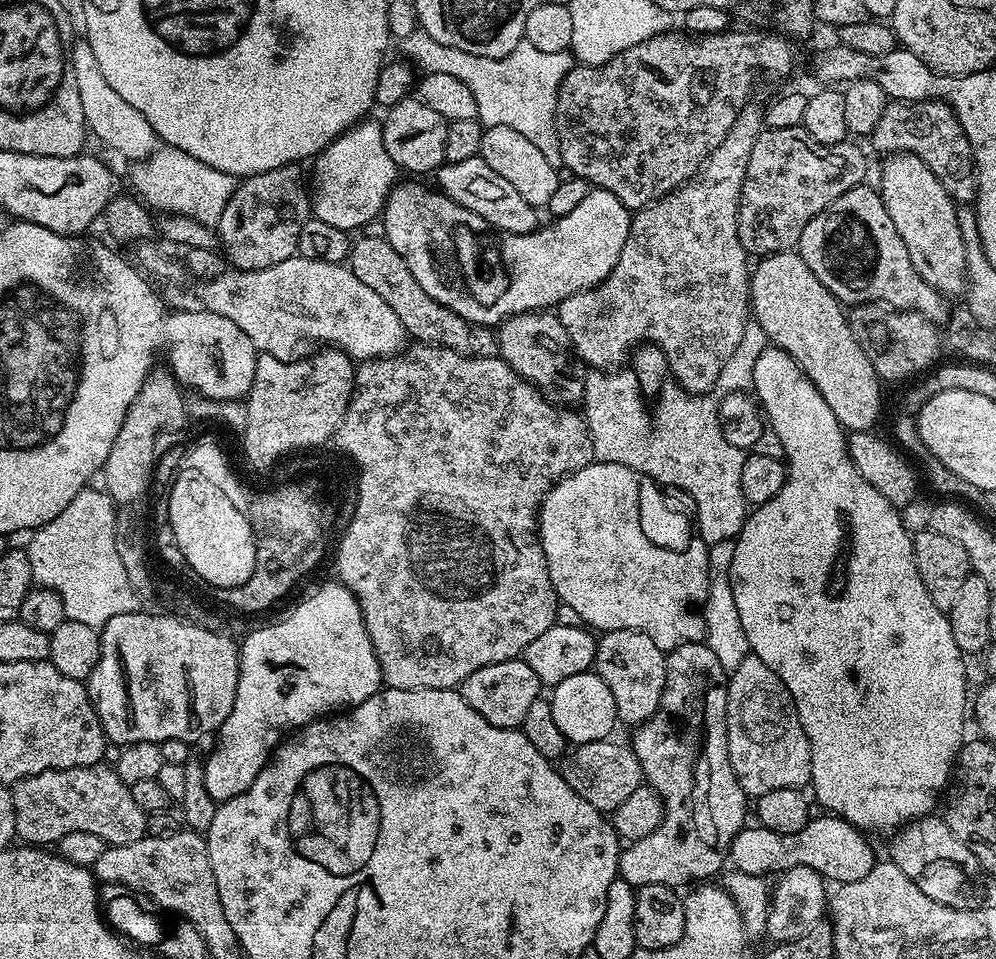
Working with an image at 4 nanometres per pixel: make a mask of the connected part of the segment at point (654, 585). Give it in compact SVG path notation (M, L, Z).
M599 462L590 463L582 470L578 470L564 480L558 481L544 496L544 500L540 504L538 535L546 558L546 566L550 570L550 582L556 591L556 599L563 607L565 604L577 616L573 616L577 621L583 622L589 629L600 634L606 632L623 633L625 630L645 632L650 638L654 638L654 646L671 650L683 644L695 644L705 639L704 613L702 609L704 600L708 597L709 545L705 544L704 539L699 534L683 536L680 533L684 528L684 524L680 521L679 514L672 512L671 506L662 497L656 496L656 491L658 491L656 481L651 480L649 476L644 476L630 466L622 466L614 462L606 462L605 464Z

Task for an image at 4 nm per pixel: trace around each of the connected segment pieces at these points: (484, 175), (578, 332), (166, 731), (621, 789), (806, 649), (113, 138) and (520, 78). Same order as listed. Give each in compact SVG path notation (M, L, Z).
M479 156L466 158L466 162L457 164L445 163L439 169L439 176L439 191L454 202L458 202L458 206L466 206L466 210L478 214L478 218L482 218L497 232L509 232L512 236L521 236L536 231L538 227L536 207L526 202L526 198L522 198L522 194L518 194L518 190L514 190L514 186L510 186L506 178L494 174L494 170L490 170L490 166L486 166L486 162Z
M749 102L738 114L734 126L730 126L730 134L726 134L726 138L722 138L722 146L714 149L710 154L710 158L696 171L691 180L686 181L682 187L674 189L660 200L654 201L653 204L648 204L645 208L639 209L633 215L630 234L626 238L626 246L622 246L622 254L618 254L618 266L614 266L614 270L610 270L608 277L601 284L596 285L595 288L588 288L585 292L574 294L558 305L558 315L562 326L566 326L566 334L572 343L572 351L581 361L584 359L589 364L587 366L589 369L619 369L623 365L620 363L623 360L625 363L629 359L630 353L639 348L640 345L656 344L666 354L671 379L679 384L685 392L689 394L708 394L715 389L718 374L722 372L722 366L726 366L726 362L730 362L730 354L734 354L734 350L738 350L738 342L742 340L744 327L750 323L750 257L738 238L738 222L736 219L738 218L742 182L746 178L746 166L750 162L750 150L754 150L754 142L763 131L765 131L764 108L760 106L755 108L755 103Z
M143 610L117 614L99 629L99 634L98 666L94 666L86 687L105 737L111 743L113 740L116 746L138 742L160 745L170 738L195 742L203 736L211 737L222 722L226 722L230 710L234 710L234 694L238 694L240 677L240 649L231 635L211 632L171 614L151 616Z
M609 738L575 745L562 760L564 780L570 790L605 814L611 814L615 808L622 806L622 802L626 802L626 798L645 783L644 771L634 750L627 743L615 744L614 741Z
M770 346L766 350L762 350L761 356L758 357L758 362L754 362L754 382L752 383L752 388L754 389L754 396L758 401L759 407L769 416L770 431L778 434L778 438L782 438L782 446L784 447L786 457L786 479L782 490L777 496L770 498L770 502L753 507L747 513L742 530L736 535L734 562L730 562L730 586L734 590L734 603L738 605L738 614L742 617L742 630L746 630L746 638L748 639L751 655L762 658L762 662L766 662L766 666L770 666L770 670L774 670L774 674L778 674L778 678L782 678L786 690L790 690L792 701L798 710L798 718L802 722L802 730L806 730L806 738L810 742L810 754L812 755L812 782L810 792L814 800L814 795L816 795L816 800L824 807L821 809L825 813L833 816L841 816L843 820L850 822L865 834L873 834L872 832L888 832L887 834L892 834L903 828L908 821L921 820L923 816L929 815L935 809L932 807L935 806L936 799L939 796L941 799L942 793L947 789L952 779L952 773L956 766L956 758L960 755L960 747L966 742L966 735L964 736L964 712L966 716L966 709L970 704L968 680L964 677L964 660L966 660L966 656L965 653L958 650L958 642L954 642L954 634L950 634L950 622L946 613L938 610L938 606L934 606L934 602L930 602L930 594L926 594L926 586L922 586L922 578L918 574L918 566L914 562L913 533L911 531L908 532L903 518L900 517L903 515L898 511L896 505L889 502L886 498L882 498L882 494L878 494L878 490L874 490L874 486L870 486L870 482L866 482L866 478L862 478L862 474L858 474L858 470L848 453L846 429L838 422L838 418L834 418L834 410L830 410L830 406L826 406L826 398L822 398L822 394L818 394L814 382L810 382L810 378L806 378L806 374L794 362L794 358L790 358L790 354L786 354L781 348Z
M86 38L71 43L69 49L74 82L77 83L78 98L81 99L83 118L89 133L114 151L126 156L130 162L139 162L150 157L160 146L160 139L150 122L146 121L130 102L122 98L110 82L103 77L102 69L95 59L93 47Z
M423 30L399 41L398 48L401 52L399 55L421 73L451 74L466 82L474 94L474 102L478 102L478 119L484 128L510 126L510 130L518 130L518 134L530 138L530 142L542 150L550 166L561 167L556 161L556 155L560 153L556 133L556 95L566 74L574 66L571 51L546 54L523 39L518 46L514 46L514 50L510 50L510 54L502 58L482 58L478 54L466 54L466 50L458 50L454 46L445 46Z

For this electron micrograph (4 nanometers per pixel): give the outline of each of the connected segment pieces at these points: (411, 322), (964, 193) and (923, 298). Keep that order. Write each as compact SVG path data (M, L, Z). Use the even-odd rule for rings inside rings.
M383 235L359 236L352 240L352 248L348 251L346 261L347 267L351 268L358 282L366 282L366 286L370 286L370 290L379 294L382 302L386 302L386 306L390 306L390 310L398 314L398 322L402 322L405 333L413 341L454 350L463 356L499 356L500 344L496 341L496 332L489 325L466 322L466 318L454 314L454 310L430 298L430 294L426 294L426 290L418 286L418 278L410 274L398 250L394 250L394 246L390 246L390 242L384 239Z
M893 99L886 106L886 110L882 110L882 118L878 121L878 126L874 126L870 143L878 151L884 152L883 154L909 152L918 158L922 158L922 162L926 162L926 166L930 166L930 170L938 178L938 182L942 182L942 186L953 200L964 206L971 205L975 201L978 173L976 171L976 160L972 156L972 147L958 122L955 110L949 104L945 104L943 100Z
M862 183L857 188L846 190L842 198L838 198L822 214L818 214L802 230L800 256L814 270L814 278L834 294L834 298L844 306L859 306L869 302L879 302L881 305L895 308L902 312L916 312L920 316L933 322L947 314L948 308L945 297L940 295L934 286L930 286L910 262L910 254L906 254L906 242L902 242L902 234L890 222L890 214L886 214L886 206L882 202L879 191L875 187L868 188L867 183Z

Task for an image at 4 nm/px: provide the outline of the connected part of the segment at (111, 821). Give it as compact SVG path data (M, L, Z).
M107 763L78 766L77 768L59 768L46 770L37 776L22 778L11 785L14 798L14 822L16 835L28 846L52 846L66 834L74 834L74 830L83 830L86 834L98 834L105 845L129 844L138 842L148 831L148 816L134 802L131 787L118 778L115 767Z

